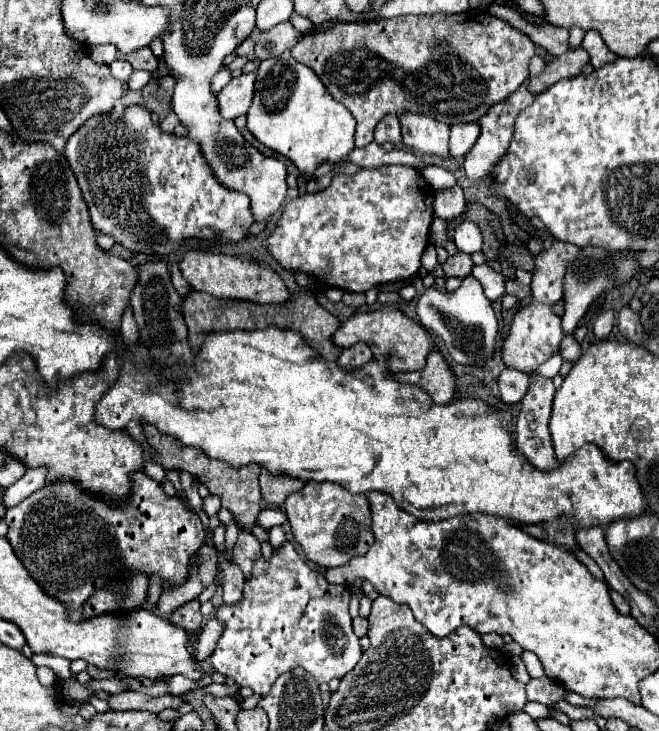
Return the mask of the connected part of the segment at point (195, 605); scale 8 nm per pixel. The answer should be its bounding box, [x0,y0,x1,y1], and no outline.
[171,600,201,632]

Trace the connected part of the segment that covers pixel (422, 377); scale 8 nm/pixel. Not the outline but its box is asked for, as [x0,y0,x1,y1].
[395,362,453,404]

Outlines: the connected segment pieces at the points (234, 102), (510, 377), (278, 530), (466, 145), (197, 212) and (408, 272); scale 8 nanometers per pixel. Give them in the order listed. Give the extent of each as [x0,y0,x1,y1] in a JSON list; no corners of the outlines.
[[217,72,255,120],[499,368,529,404],[269,526,287,552],[449,122,479,156],[63,106,253,256],[265,166,433,294]]

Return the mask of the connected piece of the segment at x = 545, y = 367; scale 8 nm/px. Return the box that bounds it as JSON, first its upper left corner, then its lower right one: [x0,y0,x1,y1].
[536,353,563,378]

